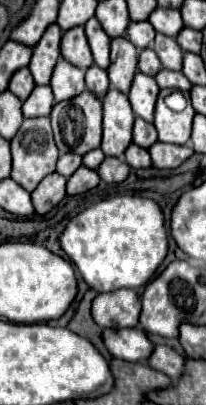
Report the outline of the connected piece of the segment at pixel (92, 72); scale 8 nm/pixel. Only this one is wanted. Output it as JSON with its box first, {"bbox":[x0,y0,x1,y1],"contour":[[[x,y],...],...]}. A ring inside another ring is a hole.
{"bbox":[86,65,110,97],"contour":[[[92,65],[90,69],[86,69],[86,87],[96,95],[96,97],[104,97],[110,89],[110,79],[108,73],[104,69],[98,69],[96,65]]]}

